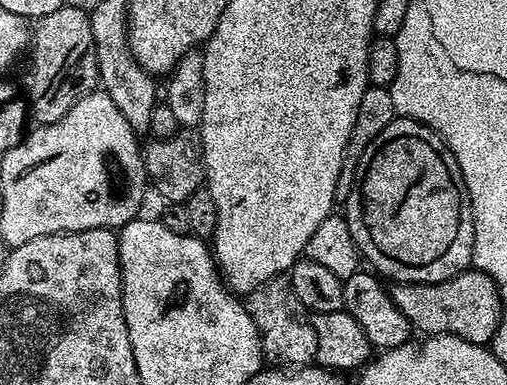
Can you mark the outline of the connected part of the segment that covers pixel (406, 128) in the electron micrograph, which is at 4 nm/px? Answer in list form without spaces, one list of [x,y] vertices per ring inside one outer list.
[[[396,117],[380,134],[375,135],[366,146],[371,150],[371,255],[366,259],[380,275],[388,274],[395,282],[444,282],[456,278],[472,265],[473,256],[473,212],[471,201],[465,188],[465,180],[461,176],[461,168],[453,156],[453,152],[443,143],[443,137],[428,126],[422,126],[413,118]]]

